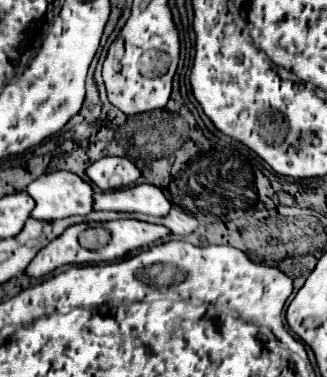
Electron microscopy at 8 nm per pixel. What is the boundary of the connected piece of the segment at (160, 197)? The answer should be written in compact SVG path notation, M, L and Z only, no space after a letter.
M136 185L128 189L116 191L96 191L92 195L94 211L136 211L144 215L164 217L168 215L172 203L164 197L164 193L156 185Z

